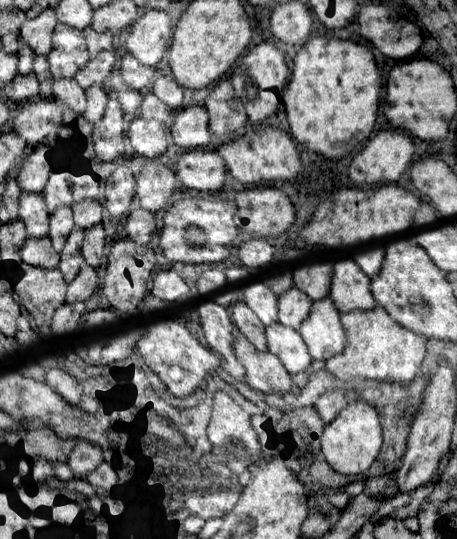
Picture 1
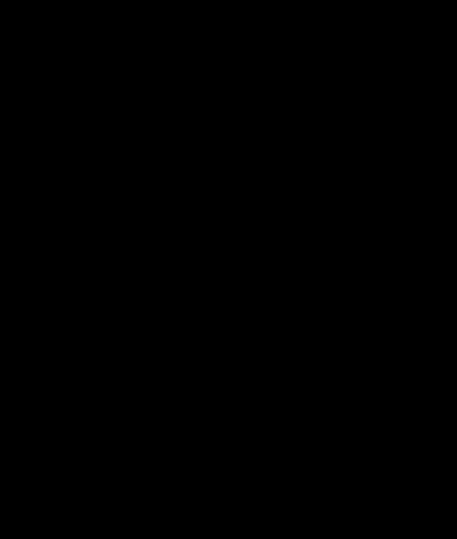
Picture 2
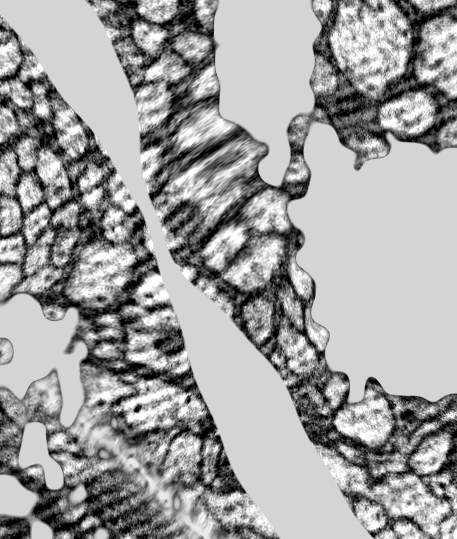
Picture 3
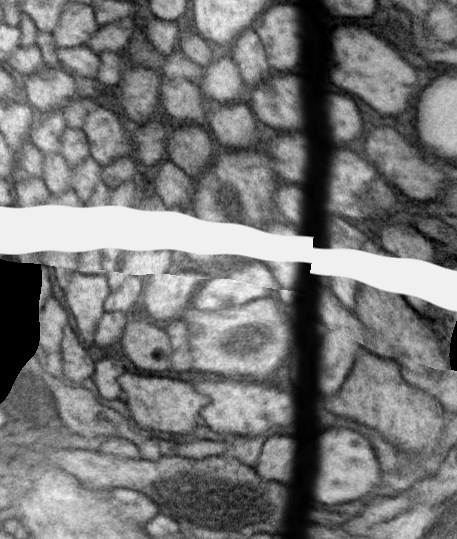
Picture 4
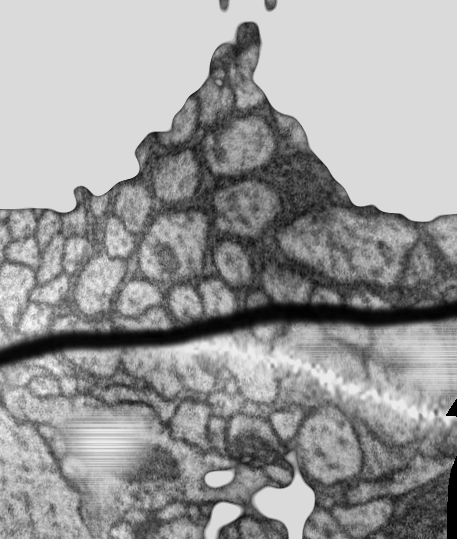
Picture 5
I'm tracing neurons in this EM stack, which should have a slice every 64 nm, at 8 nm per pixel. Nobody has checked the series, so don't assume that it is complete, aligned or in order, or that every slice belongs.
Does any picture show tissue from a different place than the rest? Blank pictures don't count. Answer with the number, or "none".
none

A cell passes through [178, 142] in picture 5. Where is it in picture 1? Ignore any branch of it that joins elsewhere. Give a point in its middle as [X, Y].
[190, 129]

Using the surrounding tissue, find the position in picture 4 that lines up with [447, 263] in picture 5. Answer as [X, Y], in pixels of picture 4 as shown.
[411, 198]

